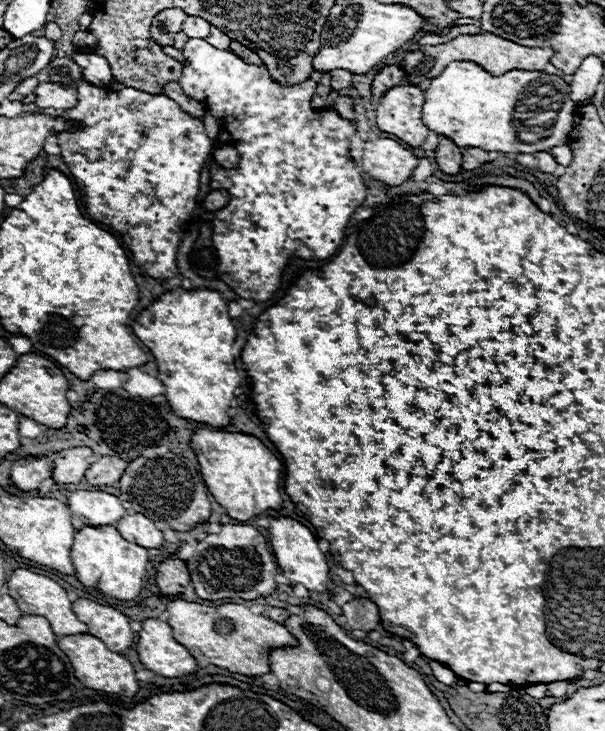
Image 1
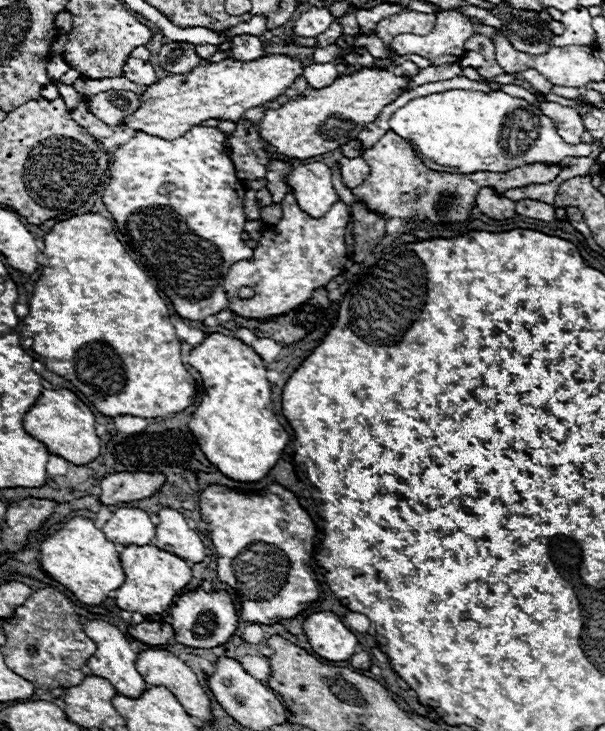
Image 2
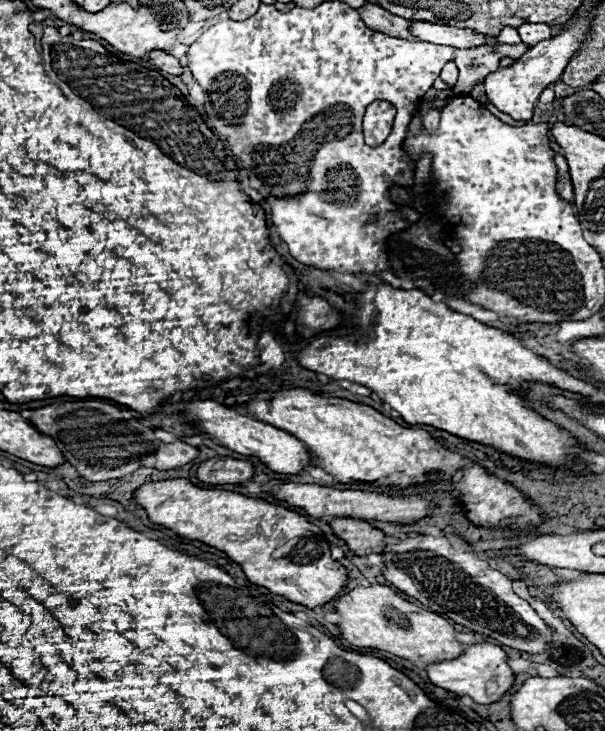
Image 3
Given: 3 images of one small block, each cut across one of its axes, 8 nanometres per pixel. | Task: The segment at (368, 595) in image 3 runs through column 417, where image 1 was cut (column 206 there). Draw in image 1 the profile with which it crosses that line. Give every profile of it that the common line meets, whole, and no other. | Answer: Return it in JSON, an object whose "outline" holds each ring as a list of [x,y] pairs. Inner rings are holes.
{"outline":[[[174,598],[166,604],[168,624],[172,626],[174,638],[188,648],[188,652],[200,664],[214,664],[226,668],[230,672],[238,672],[244,676],[262,676],[270,672],[268,666],[268,650],[272,646],[292,646],[296,640],[288,634],[288,630],[264,616],[250,612],[242,604],[222,604],[222,606],[202,606],[196,602],[186,602]]]}

